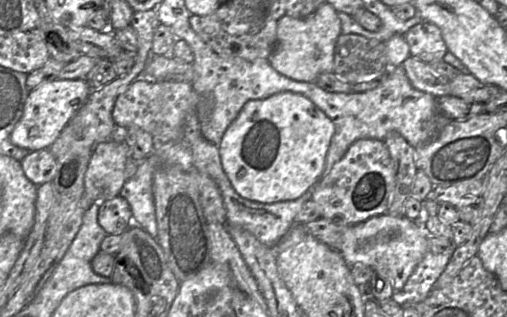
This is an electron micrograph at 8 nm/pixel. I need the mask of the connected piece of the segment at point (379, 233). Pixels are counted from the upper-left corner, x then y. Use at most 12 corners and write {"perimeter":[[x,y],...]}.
{"perimeter":[[419,221],[347,226],[338,251],[400,292],[429,250]]}

